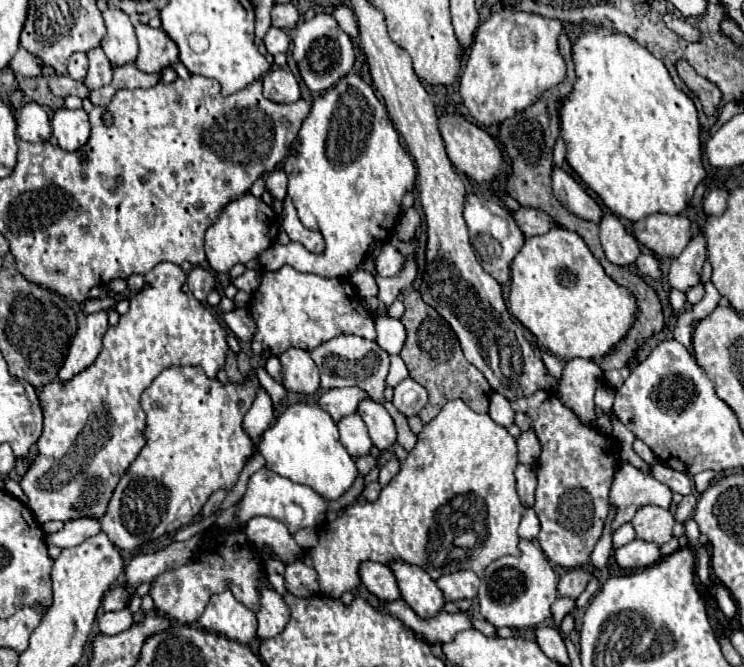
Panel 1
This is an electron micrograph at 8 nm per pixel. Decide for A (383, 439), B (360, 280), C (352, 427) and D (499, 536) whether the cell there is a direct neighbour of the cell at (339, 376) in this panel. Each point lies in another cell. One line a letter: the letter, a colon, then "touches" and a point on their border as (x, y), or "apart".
A: touches (387, 413)
B: apart
C: apart
D: touches (414, 445)

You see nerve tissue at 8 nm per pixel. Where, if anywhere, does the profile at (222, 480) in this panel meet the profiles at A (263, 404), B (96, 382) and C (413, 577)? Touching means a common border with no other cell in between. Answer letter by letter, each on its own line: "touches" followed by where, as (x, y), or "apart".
A: touches (245, 415)
B: touches (145, 420)
C: apart

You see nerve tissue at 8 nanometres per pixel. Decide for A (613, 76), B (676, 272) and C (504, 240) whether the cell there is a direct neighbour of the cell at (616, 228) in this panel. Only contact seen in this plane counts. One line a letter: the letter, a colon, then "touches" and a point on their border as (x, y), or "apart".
A: touches (619, 217)
B: apart
C: apart

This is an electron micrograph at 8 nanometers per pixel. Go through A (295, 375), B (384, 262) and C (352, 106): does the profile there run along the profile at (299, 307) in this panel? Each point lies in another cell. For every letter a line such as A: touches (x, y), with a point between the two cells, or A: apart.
A: touches (293, 347)
B: apart
C: touches (305, 272)

